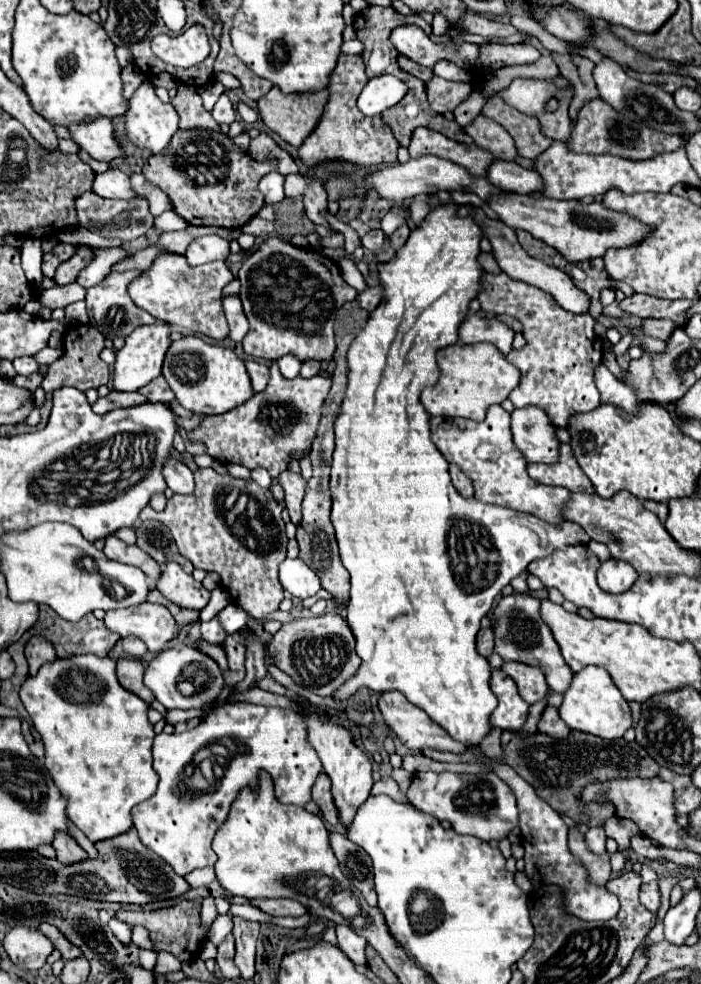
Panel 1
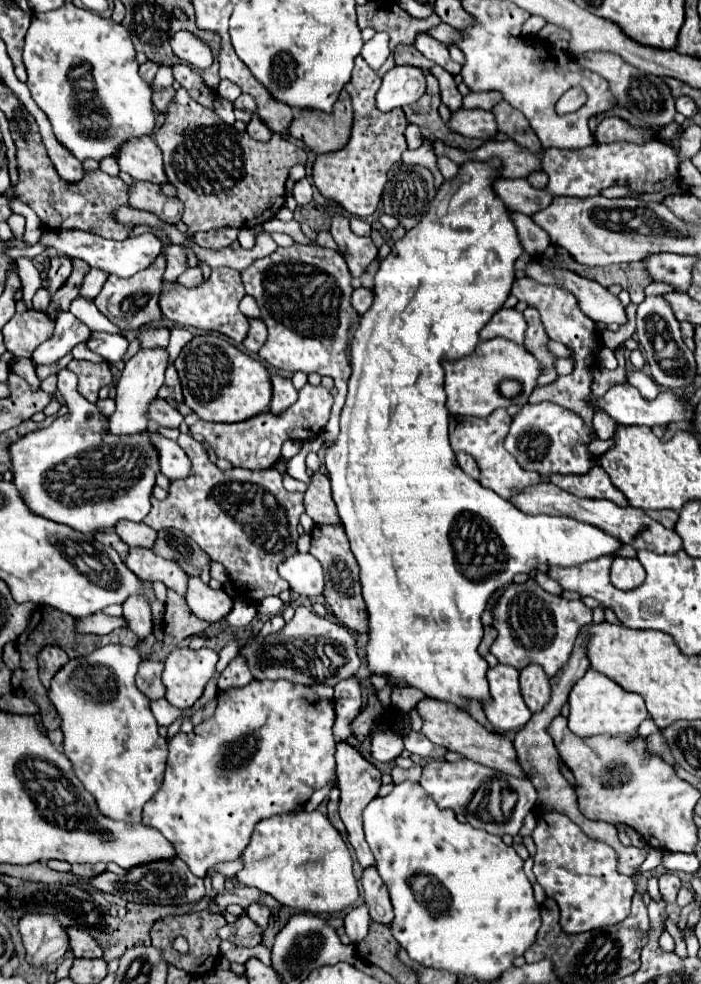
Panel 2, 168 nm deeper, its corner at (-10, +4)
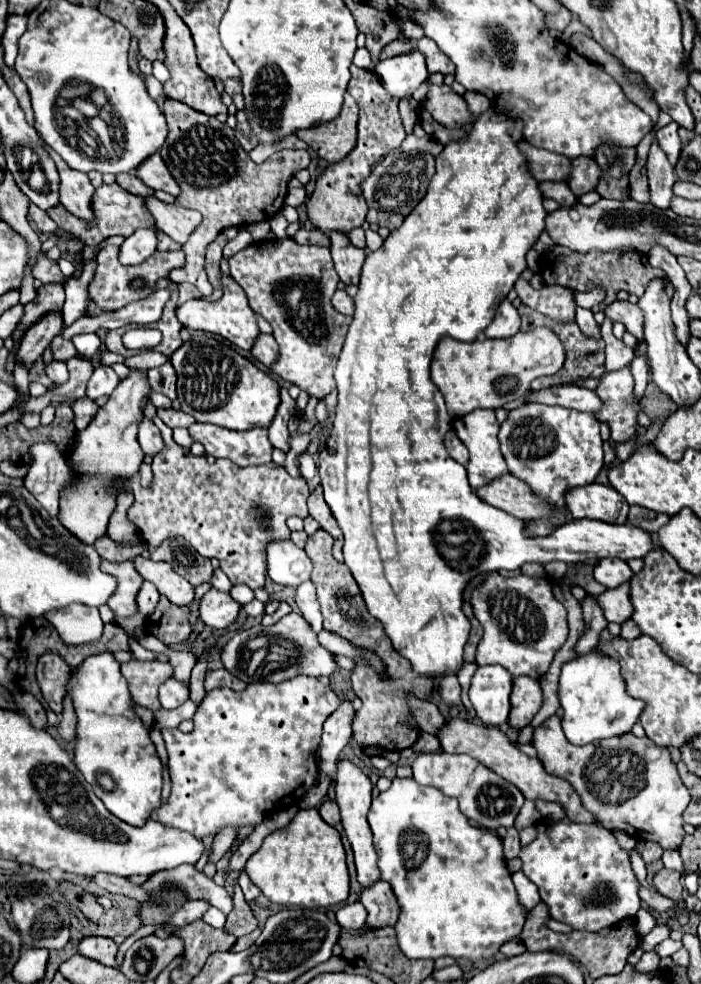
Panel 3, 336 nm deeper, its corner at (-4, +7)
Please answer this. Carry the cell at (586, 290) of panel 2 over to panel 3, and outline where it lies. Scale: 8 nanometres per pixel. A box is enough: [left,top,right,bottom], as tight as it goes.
[601,300,643,340]

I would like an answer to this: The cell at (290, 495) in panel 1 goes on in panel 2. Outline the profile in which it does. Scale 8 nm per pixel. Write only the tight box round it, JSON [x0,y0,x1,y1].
[305,473,339,525]

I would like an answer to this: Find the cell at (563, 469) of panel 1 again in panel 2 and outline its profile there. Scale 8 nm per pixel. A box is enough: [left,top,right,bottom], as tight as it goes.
[549,465,629,507]

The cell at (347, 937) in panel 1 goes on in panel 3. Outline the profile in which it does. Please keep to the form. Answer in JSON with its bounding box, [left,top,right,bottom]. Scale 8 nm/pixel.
[337,902,367,932]

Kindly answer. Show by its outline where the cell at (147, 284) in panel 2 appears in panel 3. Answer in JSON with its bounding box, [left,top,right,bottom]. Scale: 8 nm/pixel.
[89,246,185,312]

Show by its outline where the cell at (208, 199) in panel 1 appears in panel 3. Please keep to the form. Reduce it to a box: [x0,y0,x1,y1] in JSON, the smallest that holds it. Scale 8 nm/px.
[159,98,309,296]

